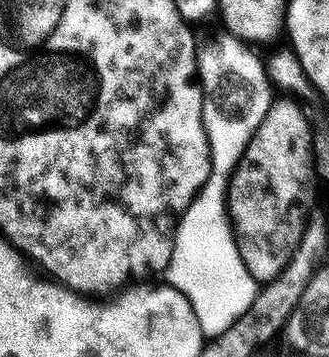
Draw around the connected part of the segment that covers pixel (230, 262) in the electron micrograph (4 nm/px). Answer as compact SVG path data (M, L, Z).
M223 35L217 41L208 41L196 50L196 71L201 89L204 91L204 126L210 143L210 175L198 191L198 195L188 204L188 209L180 217L176 227L176 238L172 248L172 258L166 270L167 284L176 289L194 307L194 315L206 335L225 333L243 313L247 313L250 303L254 303L258 292L258 282L246 267L236 246L236 236L232 234L232 222L228 219L228 180L236 165L242 159L258 123L266 119L274 100L274 86L268 79L263 60L251 53L249 46L239 37Z

